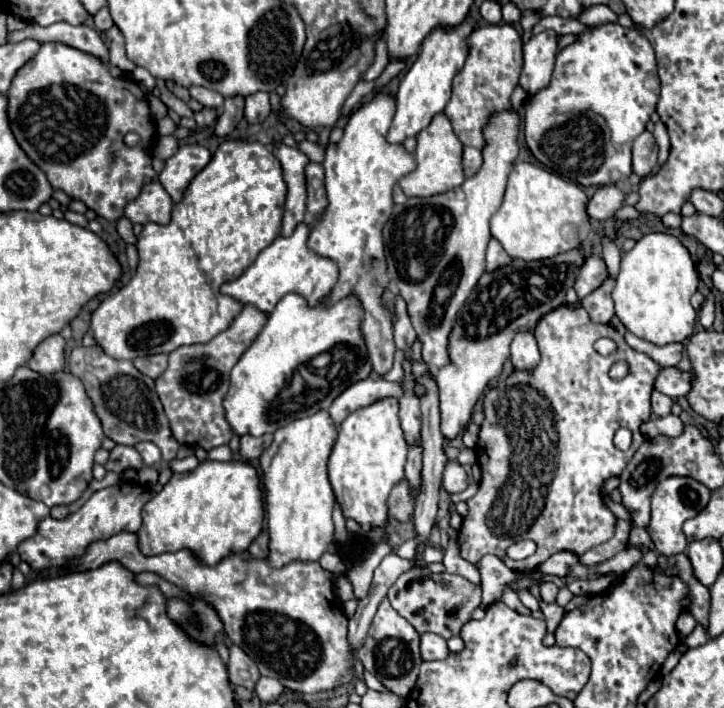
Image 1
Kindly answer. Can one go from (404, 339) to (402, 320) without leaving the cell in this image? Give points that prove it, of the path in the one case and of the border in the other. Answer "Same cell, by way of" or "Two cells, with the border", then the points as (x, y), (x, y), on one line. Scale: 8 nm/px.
Same cell, by way of (402, 330)

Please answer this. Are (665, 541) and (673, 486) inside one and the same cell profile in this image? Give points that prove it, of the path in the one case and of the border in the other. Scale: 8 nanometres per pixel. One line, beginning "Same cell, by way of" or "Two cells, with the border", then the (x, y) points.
Same cell, by way of (672, 513)

